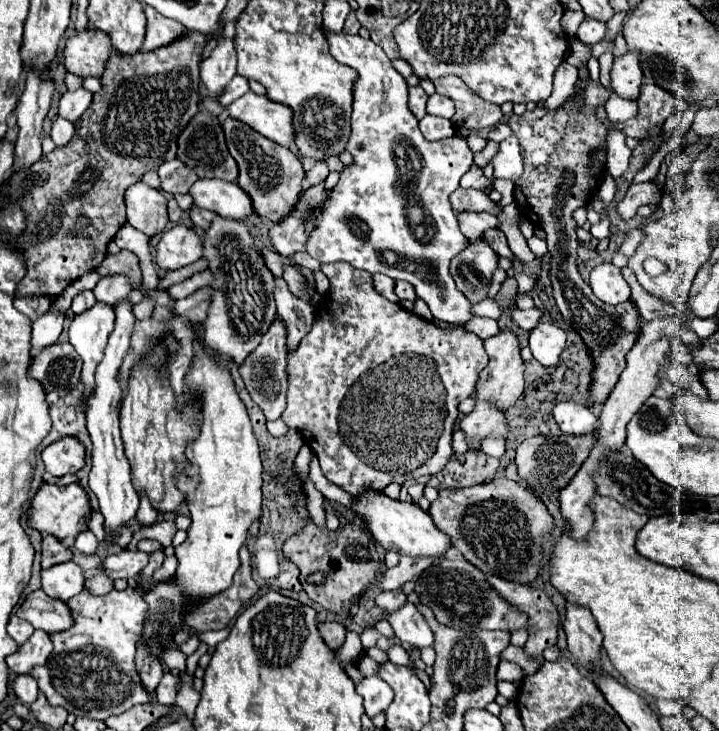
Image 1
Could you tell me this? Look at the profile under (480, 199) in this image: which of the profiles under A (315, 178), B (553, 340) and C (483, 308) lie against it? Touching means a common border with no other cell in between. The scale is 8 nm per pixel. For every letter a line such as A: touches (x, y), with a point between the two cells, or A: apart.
A: apart
B: apart
C: apart

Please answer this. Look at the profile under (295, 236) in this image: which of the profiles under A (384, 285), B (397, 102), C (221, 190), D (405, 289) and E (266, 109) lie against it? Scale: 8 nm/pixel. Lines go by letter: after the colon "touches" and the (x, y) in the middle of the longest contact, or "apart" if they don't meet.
A: apart
B: touches (307, 240)
C: apart
D: apart
E: apart

